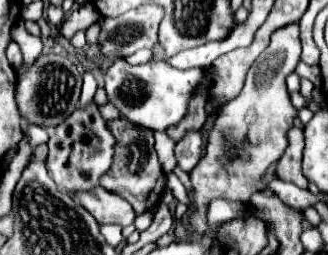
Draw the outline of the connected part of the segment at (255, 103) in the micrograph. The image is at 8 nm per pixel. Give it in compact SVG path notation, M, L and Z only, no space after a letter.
M298 24L278 28L278 32L270 36L268 48L248 70L240 96L220 108L218 116L214 118L214 128L210 130L206 152L198 166L190 172L190 180L194 186L194 212L188 224L194 234L206 236L206 208L210 200L226 198L248 204L250 196L260 190L260 180L268 164L276 164L276 160L282 156L284 148L288 146L286 132L292 128L292 120L298 114L286 90L286 76L294 72L298 62Z

